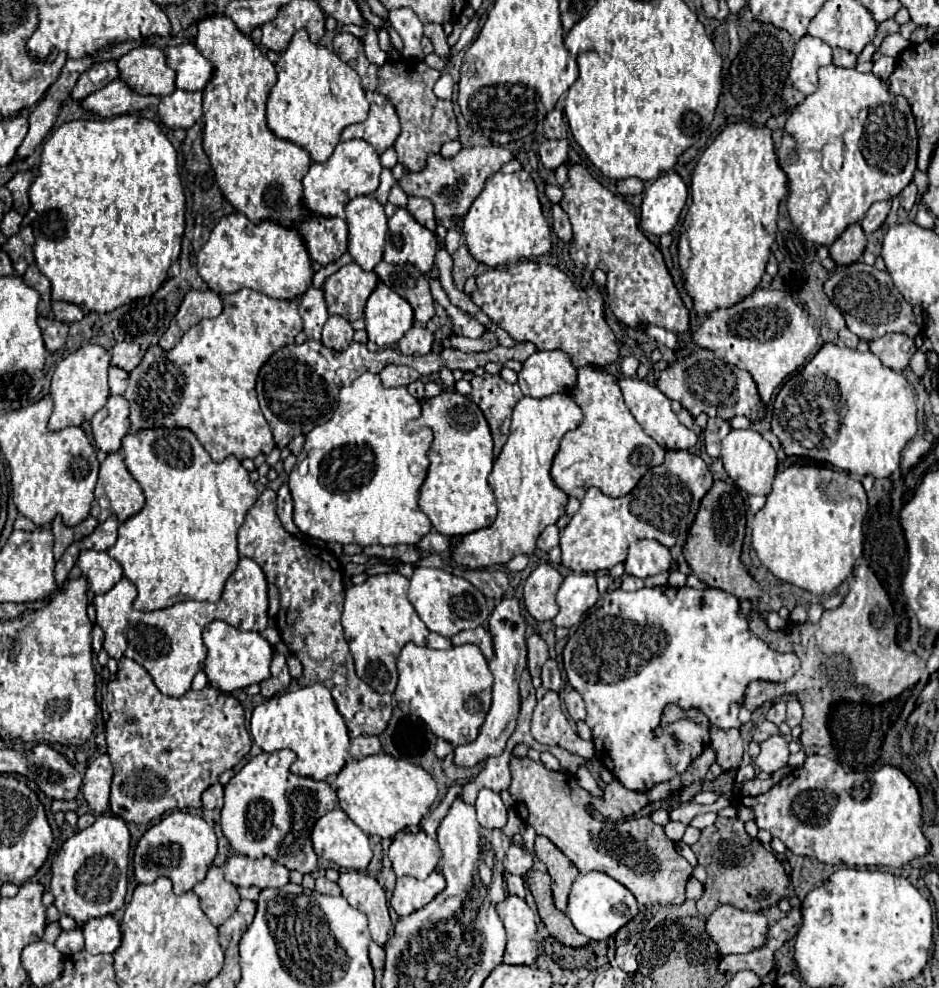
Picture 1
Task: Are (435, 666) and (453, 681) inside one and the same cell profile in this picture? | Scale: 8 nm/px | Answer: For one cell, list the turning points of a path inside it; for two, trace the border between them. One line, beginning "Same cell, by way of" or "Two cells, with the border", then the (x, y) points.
Same cell, by way of (444, 675)

